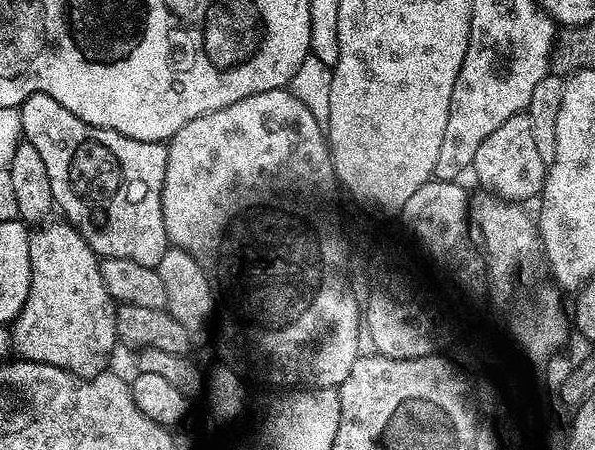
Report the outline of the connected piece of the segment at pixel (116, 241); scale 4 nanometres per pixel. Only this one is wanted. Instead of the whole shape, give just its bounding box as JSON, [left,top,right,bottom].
[18,92,168,269]

